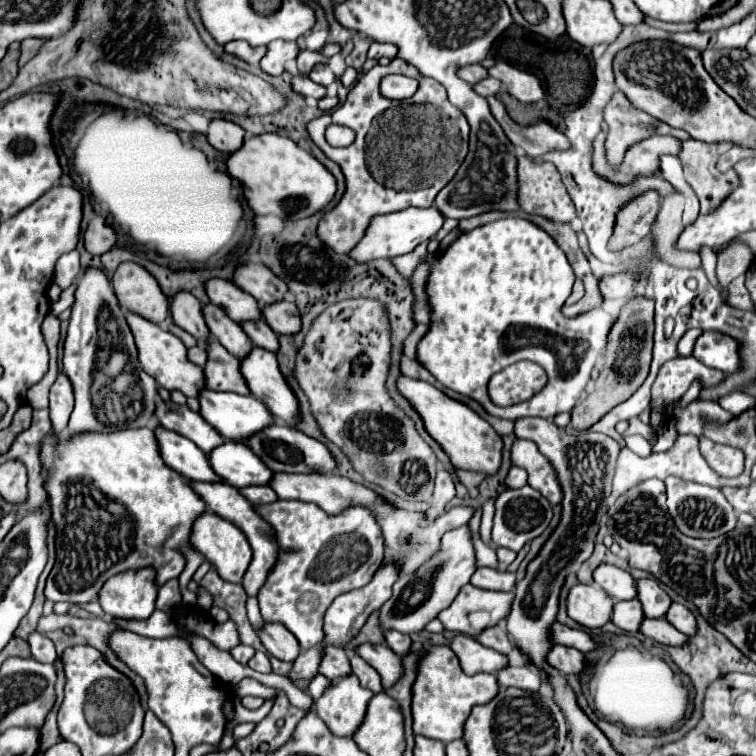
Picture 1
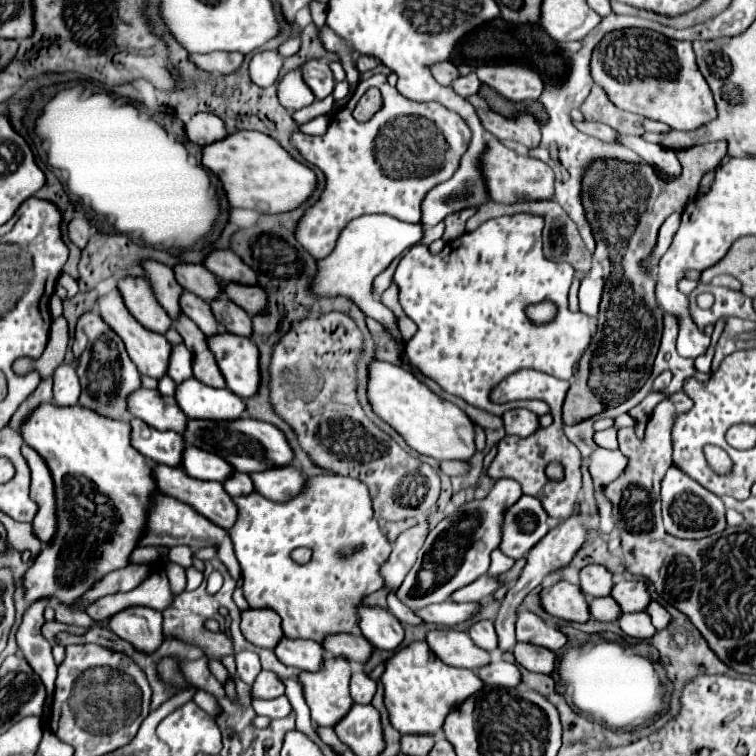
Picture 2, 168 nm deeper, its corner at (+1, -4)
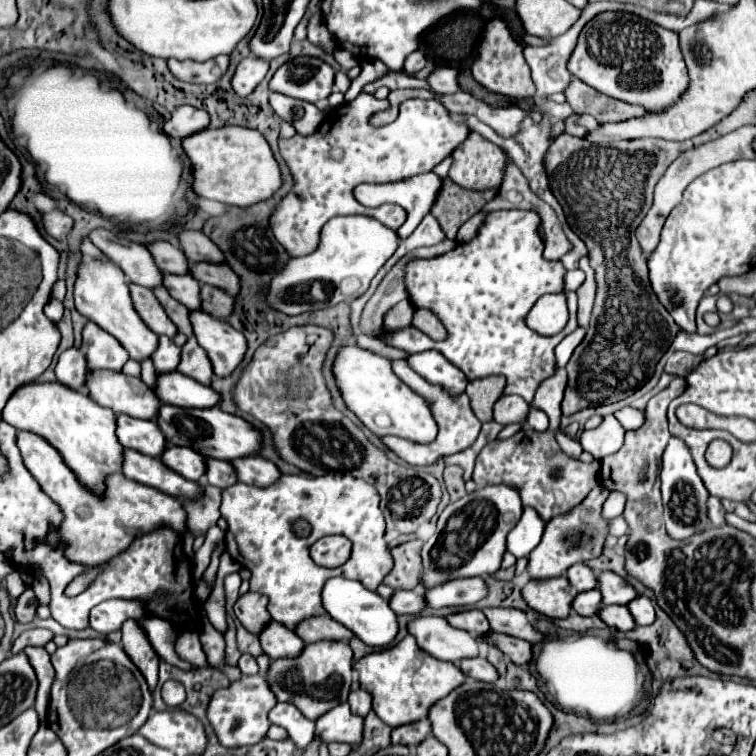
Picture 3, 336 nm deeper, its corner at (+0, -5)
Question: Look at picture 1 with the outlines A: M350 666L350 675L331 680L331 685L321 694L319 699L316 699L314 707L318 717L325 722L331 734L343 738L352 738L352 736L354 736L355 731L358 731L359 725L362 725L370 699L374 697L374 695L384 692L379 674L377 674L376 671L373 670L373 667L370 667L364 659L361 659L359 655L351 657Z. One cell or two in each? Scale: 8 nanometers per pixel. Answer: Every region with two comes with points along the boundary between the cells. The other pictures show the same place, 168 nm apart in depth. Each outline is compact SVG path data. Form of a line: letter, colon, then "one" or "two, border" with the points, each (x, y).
A: two, border (351, 671), (358, 681), (374, 694)

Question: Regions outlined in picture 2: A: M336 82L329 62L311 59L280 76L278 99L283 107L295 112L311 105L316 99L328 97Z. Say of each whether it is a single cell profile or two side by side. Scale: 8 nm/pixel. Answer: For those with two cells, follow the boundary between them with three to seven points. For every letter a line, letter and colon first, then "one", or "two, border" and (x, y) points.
A: two, border (301, 66), (301, 77), (316, 98)

